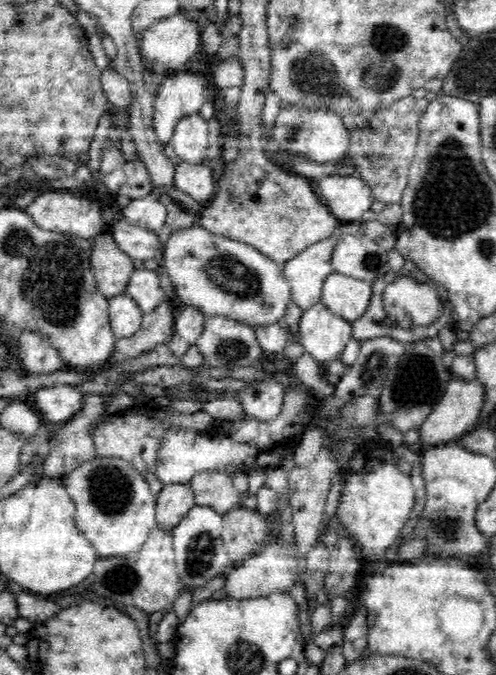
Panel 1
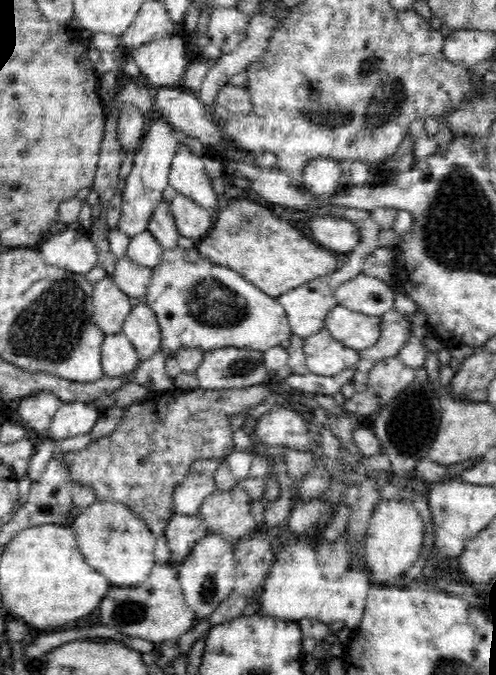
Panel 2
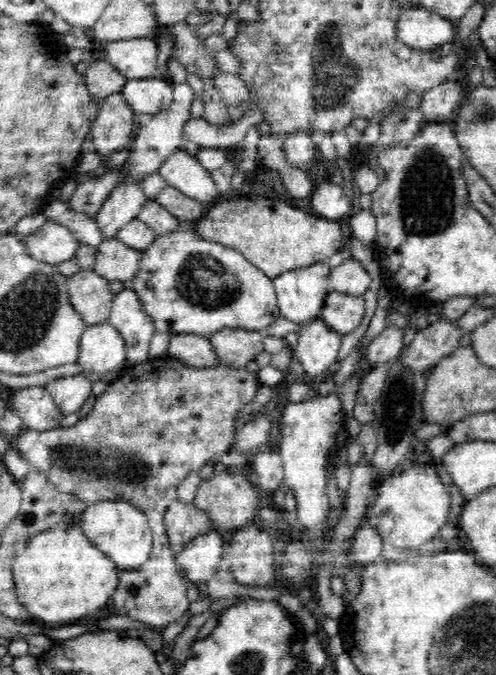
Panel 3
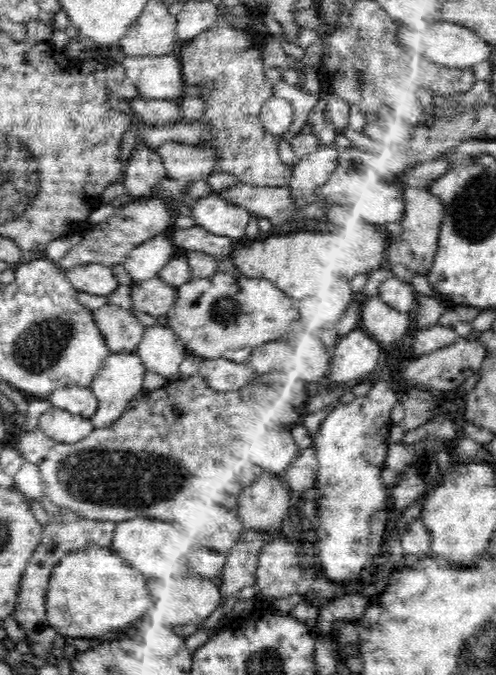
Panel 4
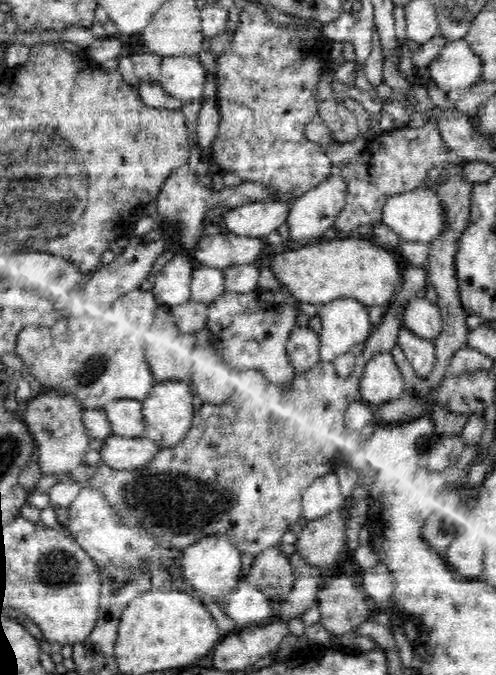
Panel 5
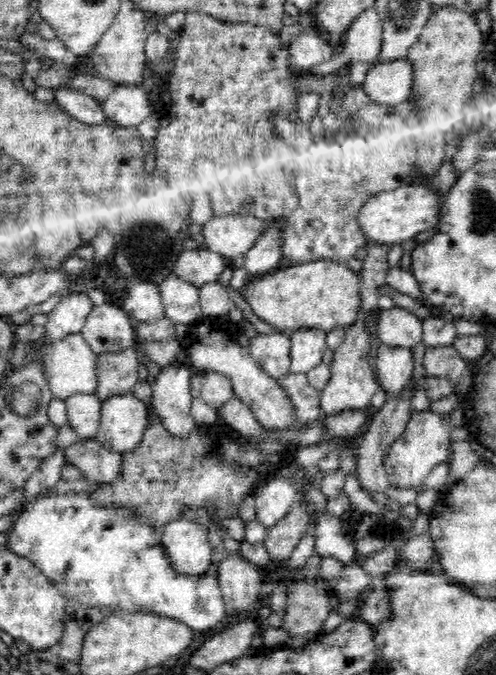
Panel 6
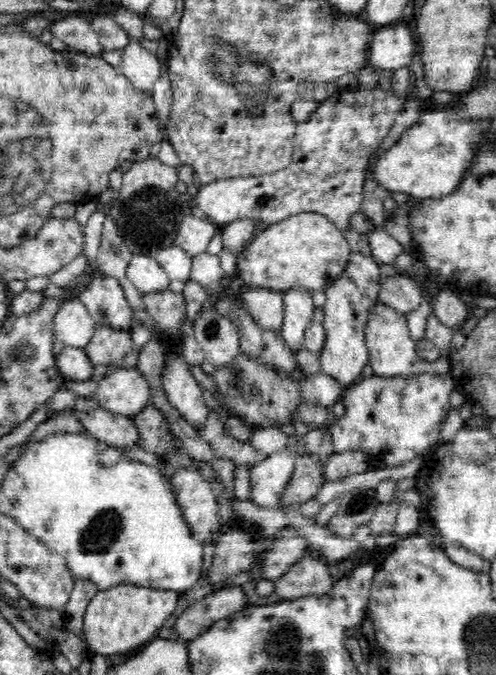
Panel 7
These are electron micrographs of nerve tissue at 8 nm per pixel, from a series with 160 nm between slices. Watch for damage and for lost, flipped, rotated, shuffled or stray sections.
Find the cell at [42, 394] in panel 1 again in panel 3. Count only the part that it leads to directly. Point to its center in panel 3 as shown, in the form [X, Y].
[70, 394]

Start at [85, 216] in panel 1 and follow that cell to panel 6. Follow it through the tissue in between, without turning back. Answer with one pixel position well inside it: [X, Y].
[110, 329]

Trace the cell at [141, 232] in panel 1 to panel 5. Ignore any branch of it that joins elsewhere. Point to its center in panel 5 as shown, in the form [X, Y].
[193, 317]

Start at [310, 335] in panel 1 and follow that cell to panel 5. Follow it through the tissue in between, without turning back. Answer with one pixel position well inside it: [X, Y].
[382, 379]

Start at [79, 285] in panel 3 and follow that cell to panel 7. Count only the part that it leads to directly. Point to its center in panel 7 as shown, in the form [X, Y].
[109, 346]

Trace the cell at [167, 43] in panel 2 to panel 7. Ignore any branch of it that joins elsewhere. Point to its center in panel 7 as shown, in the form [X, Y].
[142, 70]

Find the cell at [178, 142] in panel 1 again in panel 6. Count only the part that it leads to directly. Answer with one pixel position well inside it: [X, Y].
[231, 235]

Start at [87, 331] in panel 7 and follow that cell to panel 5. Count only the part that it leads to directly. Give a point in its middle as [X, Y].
[102, 364]

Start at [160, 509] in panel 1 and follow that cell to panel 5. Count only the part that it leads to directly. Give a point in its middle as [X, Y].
[272, 572]

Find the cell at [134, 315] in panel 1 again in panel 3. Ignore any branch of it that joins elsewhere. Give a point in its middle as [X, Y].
[103, 354]

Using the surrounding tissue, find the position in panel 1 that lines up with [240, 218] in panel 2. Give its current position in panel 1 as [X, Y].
[252, 191]

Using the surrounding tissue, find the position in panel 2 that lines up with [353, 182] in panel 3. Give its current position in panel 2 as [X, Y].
[375, 221]

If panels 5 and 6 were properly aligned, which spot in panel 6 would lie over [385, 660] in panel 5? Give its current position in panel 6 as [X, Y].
[344, 651]

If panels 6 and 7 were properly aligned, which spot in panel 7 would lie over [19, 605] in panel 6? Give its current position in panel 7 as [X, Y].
[21, 559]

